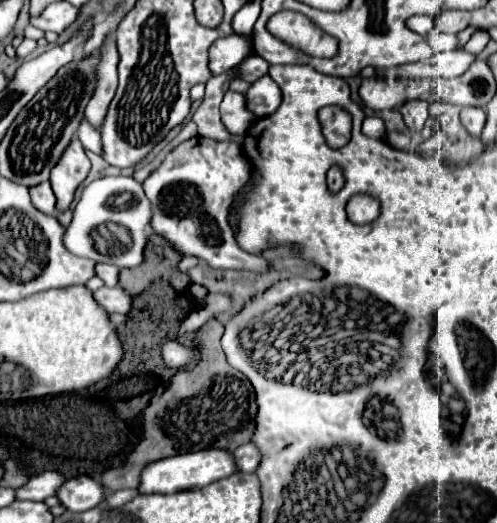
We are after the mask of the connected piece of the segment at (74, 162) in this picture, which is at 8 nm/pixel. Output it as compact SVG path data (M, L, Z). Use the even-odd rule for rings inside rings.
M74 138L70 142L70 146L66 148L66 152L62 154L62 160L54 166L54 170L50 174L52 190L58 198L58 202L56 202L58 212L66 212L70 208L78 186L88 176L88 170L90 170L90 160L88 160L80 140Z

